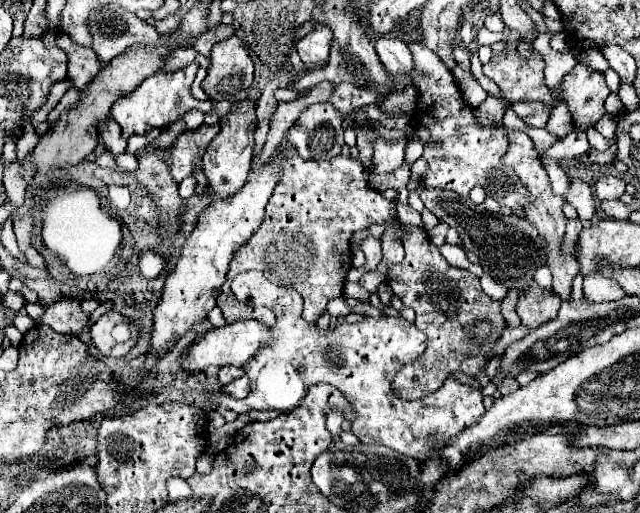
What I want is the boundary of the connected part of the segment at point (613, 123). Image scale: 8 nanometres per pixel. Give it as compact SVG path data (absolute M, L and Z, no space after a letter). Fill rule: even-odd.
M605 114L594 126L594 128L605 138L612 139L617 127L617 120Z

